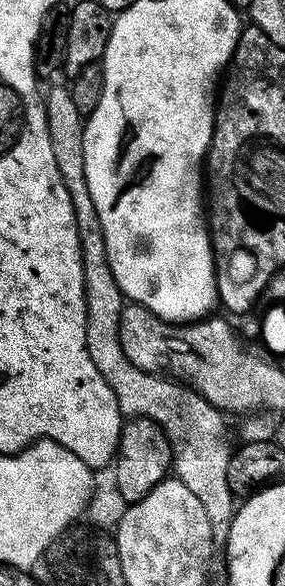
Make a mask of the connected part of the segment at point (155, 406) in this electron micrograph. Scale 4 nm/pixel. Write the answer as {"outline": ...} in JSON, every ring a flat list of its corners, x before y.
{"outline":[[69,86,54,87,44,95,46,116,48,117,48,137,52,137,52,154,56,156,56,169,60,169,60,177,64,181,64,189,68,189,68,197,72,197,72,209,76,213,76,229,80,233,80,253,84,269,84,289,86,290,86,344,92,363,100,370,100,375,116,395,123,416,155,420,162,427,162,432,170,438,172,452,172,471,175,478,186,485,200,500,204,513,212,526,215,546,225,546,230,535,231,521,234,519,236,499,228,489,228,463,233,455,232,442,228,437,228,429,223,412,213,407,203,395,183,385,171,381,153,371,136,369,132,361,124,356,120,346,119,329,120,313,124,306,124,296,120,285,116,285,116,277,112,277,112,269,108,265,108,249,104,245,104,229,100,225,100,213,96,213,96,201,92,201,92,193,88,193,88,181,84,177,84,117,76,109]]}

